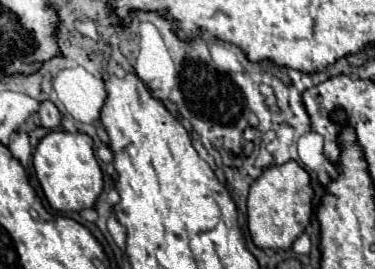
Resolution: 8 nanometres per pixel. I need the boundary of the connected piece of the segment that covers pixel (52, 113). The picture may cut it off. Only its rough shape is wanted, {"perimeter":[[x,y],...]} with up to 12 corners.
{"perimeter":[[43,101],[39,121],[47,129],[61,125],[61,113],[51,101]]}

